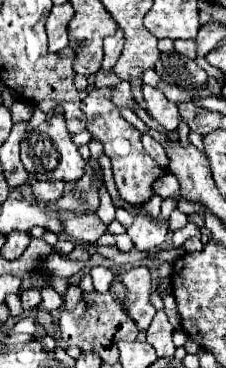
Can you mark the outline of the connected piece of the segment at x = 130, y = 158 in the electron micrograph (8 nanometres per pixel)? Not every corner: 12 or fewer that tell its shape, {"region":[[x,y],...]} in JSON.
{"region":[[116,87],[82,99],[88,133],[112,161],[118,195],[144,203],[164,169],[112,103]]}

